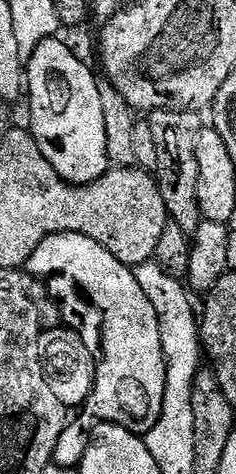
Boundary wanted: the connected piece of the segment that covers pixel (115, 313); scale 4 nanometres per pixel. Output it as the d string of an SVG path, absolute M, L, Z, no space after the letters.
M78 233L47 235L28 259L26 270L37 277L44 271L68 271L68 275L76 275L76 279L96 295L96 303L104 307L104 316L108 319L108 363L94 368L91 395L82 411L92 421L117 423L135 435L147 435L160 420L162 401L169 389L158 313L154 313L150 297L142 293L135 270L118 261L114 253L102 249L98 241L90 241L90 237Z

